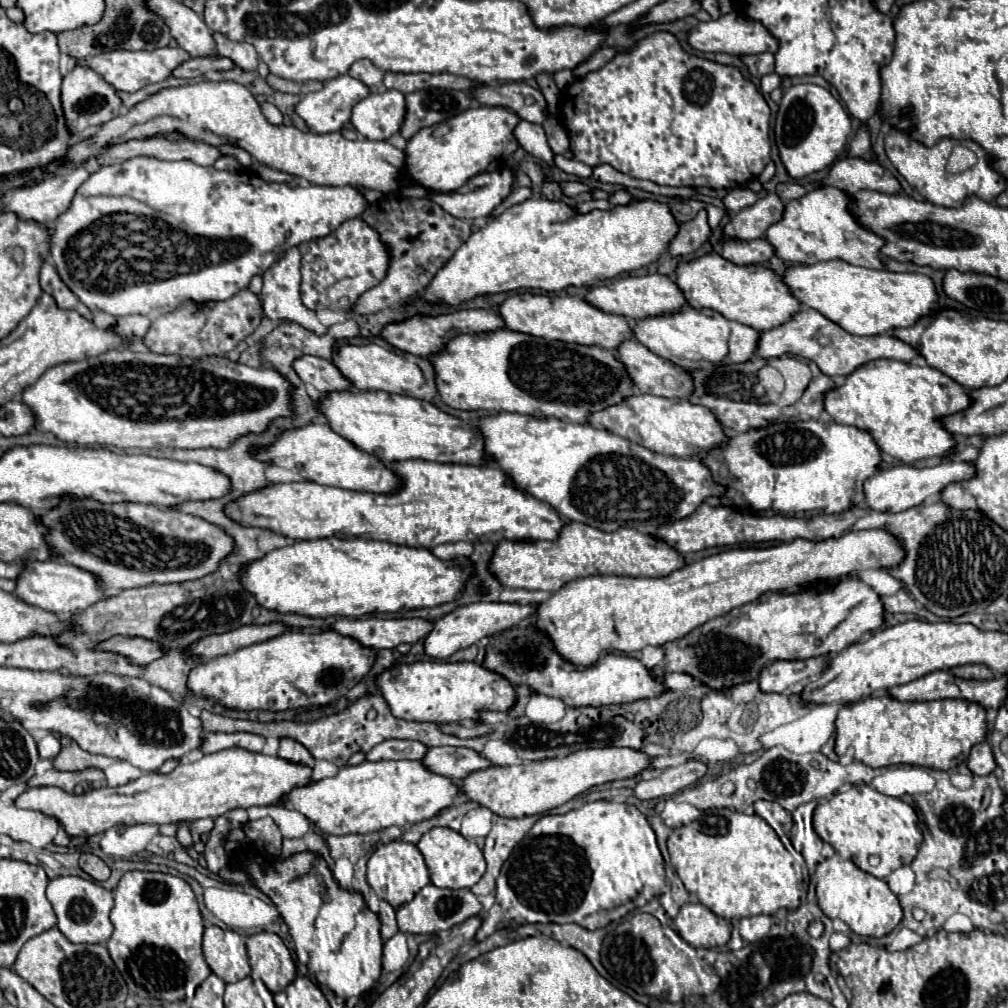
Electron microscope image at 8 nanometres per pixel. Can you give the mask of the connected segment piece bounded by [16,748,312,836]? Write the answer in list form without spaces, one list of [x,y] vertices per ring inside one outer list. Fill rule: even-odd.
[[[228,748],[216,754],[206,754],[190,764],[178,764],[170,774],[148,772],[130,784],[88,790],[80,796],[54,786],[30,788],[16,798],[16,806],[54,816],[64,826],[68,836],[94,836],[122,824],[128,826],[140,822],[160,826],[182,820],[192,822],[196,818],[218,818],[234,808],[280,804],[280,798],[284,798],[292,786],[304,786],[304,782],[310,780],[312,768],[306,764],[296,764],[280,756],[266,756],[244,748]]]

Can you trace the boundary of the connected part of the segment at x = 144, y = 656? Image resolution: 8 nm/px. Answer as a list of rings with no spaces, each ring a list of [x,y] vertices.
[[[114,636],[106,642],[102,642],[98,646],[100,650],[112,650],[112,652],[118,652],[126,658],[130,658],[132,664],[138,664],[138,666],[146,666],[148,662],[156,660],[162,656],[162,650],[156,642],[150,642],[146,638],[124,638],[124,636]]]

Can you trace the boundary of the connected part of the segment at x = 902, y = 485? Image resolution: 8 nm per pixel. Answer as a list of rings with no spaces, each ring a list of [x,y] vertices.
[[[942,462],[934,468],[914,468],[908,464],[900,464],[894,468],[888,468],[884,472],[876,472],[872,478],[864,480],[864,498],[866,504],[872,510],[878,512],[904,512],[908,508],[914,508],[922,504],[928,496],[940,494],[940,490],[952,482],[968,480],[974,476],[974,466],[968,462]]]

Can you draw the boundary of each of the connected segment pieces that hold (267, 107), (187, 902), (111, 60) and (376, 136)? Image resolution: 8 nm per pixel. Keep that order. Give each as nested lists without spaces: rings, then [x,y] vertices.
[[[262,102],[260,108],[262,108],[262,114],[268,118],[270,124],[282,124],[282,114],[280,114],[280,110],[278,110],[274,104]]]
[[[126,872],[118,886],[114,888],[114,908],[110,914],[110,922],[114,924],[114,932],[108,940],[108,950],[122,972],[130,992],[140,998],[156,998],[166,1002],[176,1002],[186,998],[186,988],[198,988],[202,980],[210,976],[210,968],[202,954],[202,914],[198,910],[196,896],[188,882],[178,876],[160,874],[160,872]]]
[[[180,46],[176,48],[158,48],[158,50],[150,50],[150,52],[130,52],[130,50],[112,50],[112,52],[104,52],[92,58],[84,58],[78,64],[80,66],[88,66],[94,72],[98,72],[100,76],[104,76],[104,80],[108,84],[112,84],[116,90],[122,92],[136,92],[146,84],[154,84],[154,82],[162,82],[166,80],[172,70],[180,64],[184,64],[190,58],[190,54],[186,50],[182,50]]]
[[[398,90],[372,92],[352,108],[352,126],[368,140],[388,140],[404,122],[404,94]]]

